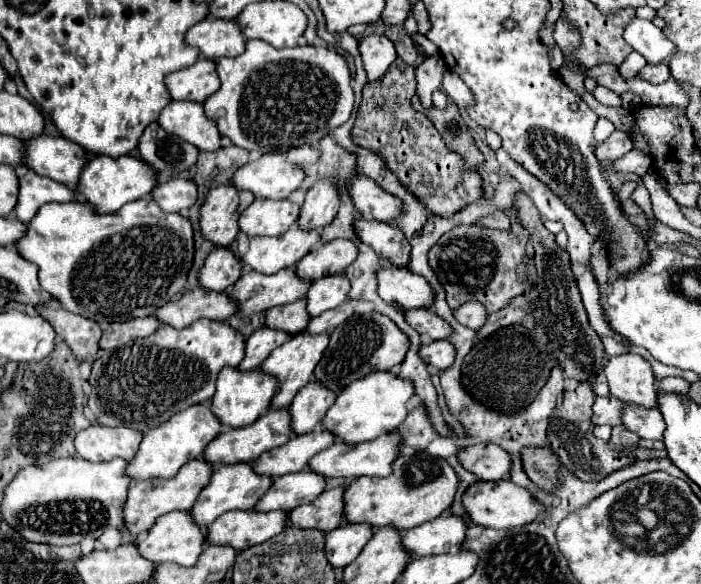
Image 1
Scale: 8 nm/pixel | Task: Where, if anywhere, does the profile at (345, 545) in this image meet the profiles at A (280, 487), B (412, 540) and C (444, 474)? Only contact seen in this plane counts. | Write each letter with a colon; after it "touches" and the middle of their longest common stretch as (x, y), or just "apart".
A: apart
B: apart
C: touches (362, 522)

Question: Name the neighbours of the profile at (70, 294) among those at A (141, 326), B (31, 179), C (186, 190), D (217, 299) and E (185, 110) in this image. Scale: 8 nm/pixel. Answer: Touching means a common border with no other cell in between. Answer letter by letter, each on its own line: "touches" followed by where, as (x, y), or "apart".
A: touches (131, 319)
B: touches (48, 203)
C: touches (163, 208)
D: touches (161, 306)
E: apart

